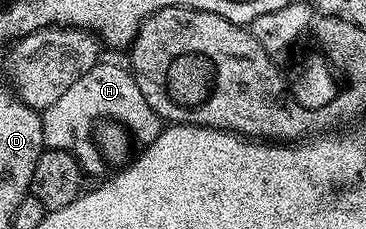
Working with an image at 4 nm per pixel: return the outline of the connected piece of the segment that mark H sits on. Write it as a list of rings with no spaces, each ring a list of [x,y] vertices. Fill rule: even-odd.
[[[98,62],[54,106],[43,109],[42,134],[44,135],[45,148],[66,150],[80,163],[85,173],[92,174],[100,167],[105,167],[106,161],[100,155],[94,139],[94,129],[107,118],[109,121],[123,124],[128,129],[131,139],[147,146],[158,138],[162,130],[160,115],[142,98],[142,90],[138,90],[138,82],[132,77],[131,71],[120,64],[104,64]],[[104,116],[104,117],[103,117]]]

